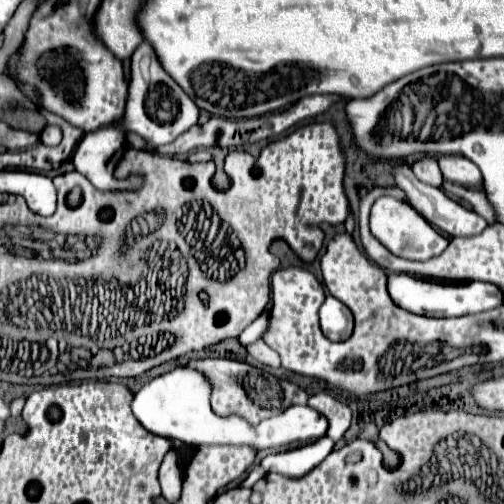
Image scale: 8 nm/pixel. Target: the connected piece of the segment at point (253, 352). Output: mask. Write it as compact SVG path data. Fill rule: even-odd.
M257 341L257 343L249 345L247 351L249 351L249 355L255 357L259 363L269 365L269 367L279 367L279 355L277 355L277 351L273 351L265 341Z

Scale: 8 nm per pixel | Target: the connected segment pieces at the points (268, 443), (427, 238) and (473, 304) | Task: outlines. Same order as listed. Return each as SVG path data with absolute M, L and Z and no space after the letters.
M293 405L281 415L261 421L255 427L255 447L287 447L293 443L313 443L327 433L327 419L309 405Z
M379 197L373 203L373 221L369 221L371 235L379 239L381 245L385 245L393 255L411 259L411 261L427 261L431 257L437 257L447 245L447 237L437 233L411 205L401 203L393 197Z
M389 273L387 288L390 297L405 311L427 317L461 317L469 313L481 313L497 307L501 291L491 283L471 281L471 283L437 283L429 279L419 279L407 273Z

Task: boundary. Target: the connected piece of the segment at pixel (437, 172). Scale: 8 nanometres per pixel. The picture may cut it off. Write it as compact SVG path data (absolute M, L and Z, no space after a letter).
M421 157L411 165L411 169L413 169L413 173L419 181L423 181L427 185L433 185L433 187L441 187L443 177L441 177L441 169L437 165L437 159Z

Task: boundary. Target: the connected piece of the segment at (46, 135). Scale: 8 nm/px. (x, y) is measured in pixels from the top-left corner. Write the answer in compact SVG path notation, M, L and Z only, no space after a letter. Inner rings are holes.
M45 127L43 131L41 131L41 143L43 145L49 145L49 147L55 147L55 145L59 145L59 141L61 141L61 129L55 129L55 127Z

